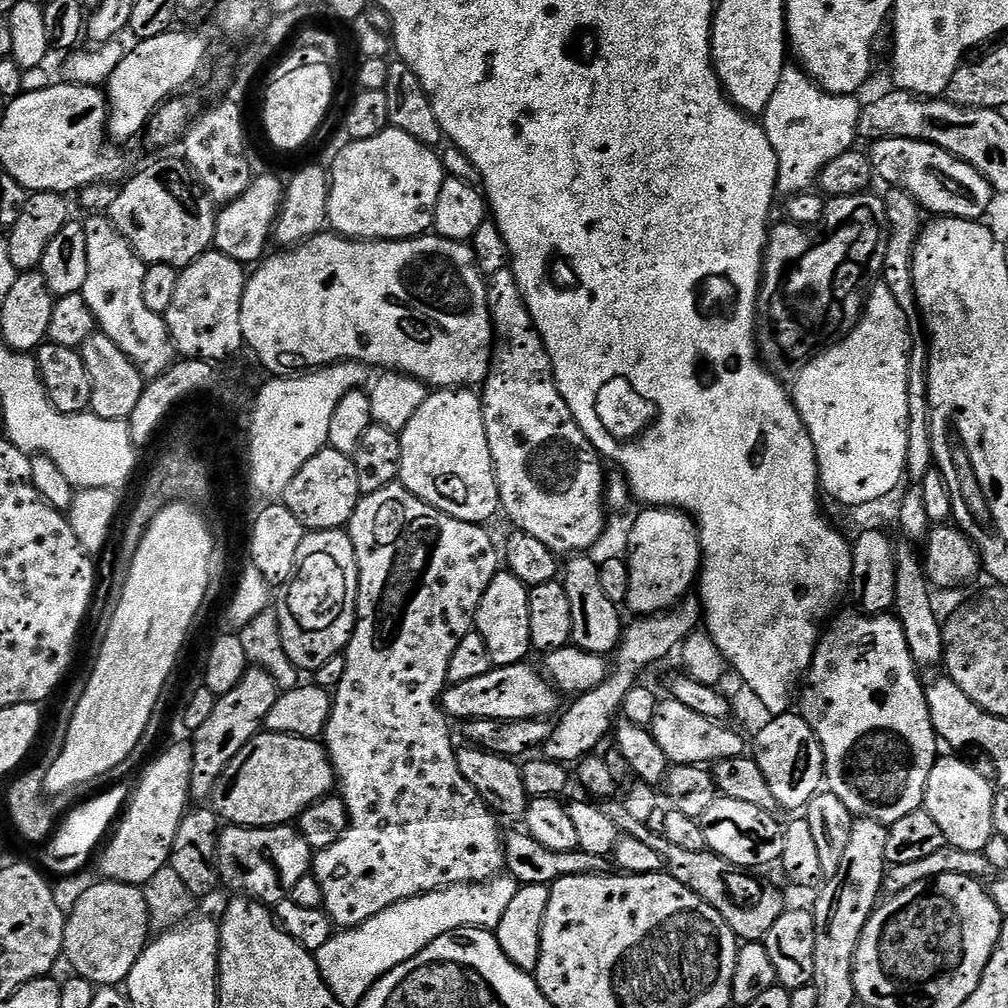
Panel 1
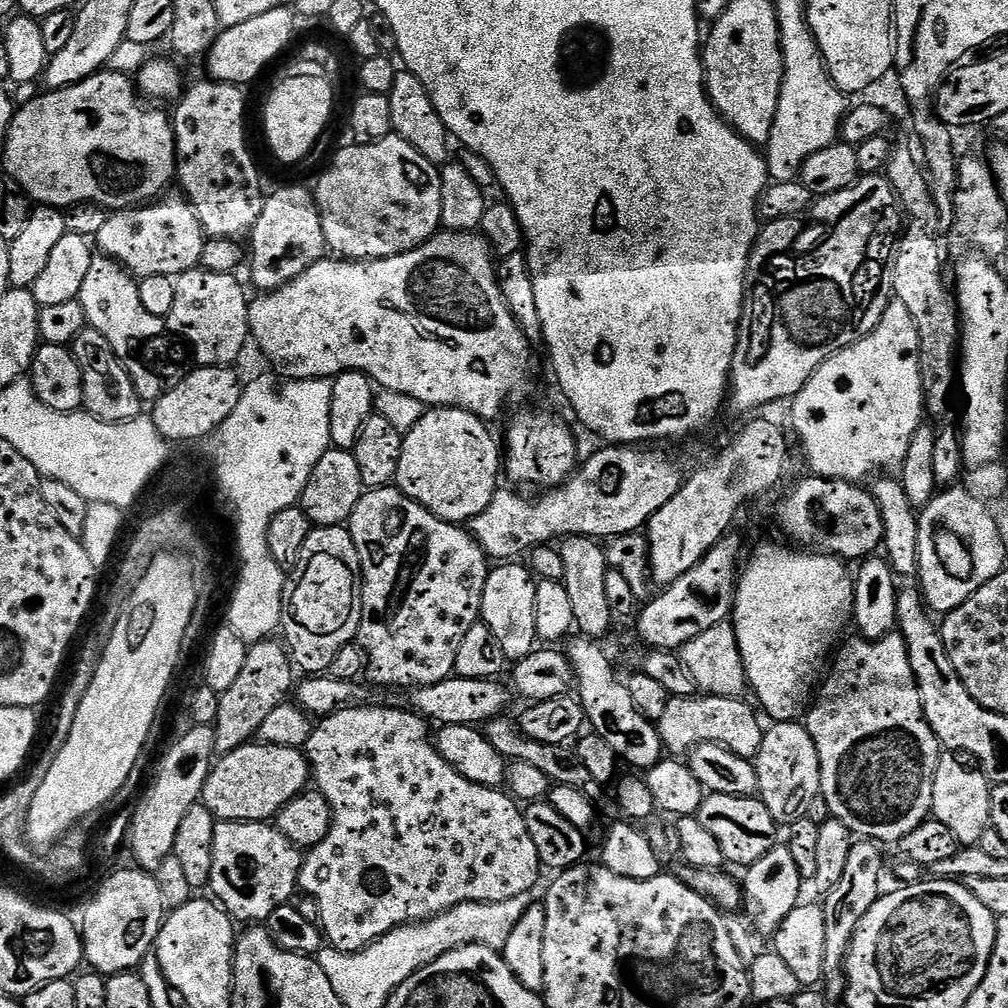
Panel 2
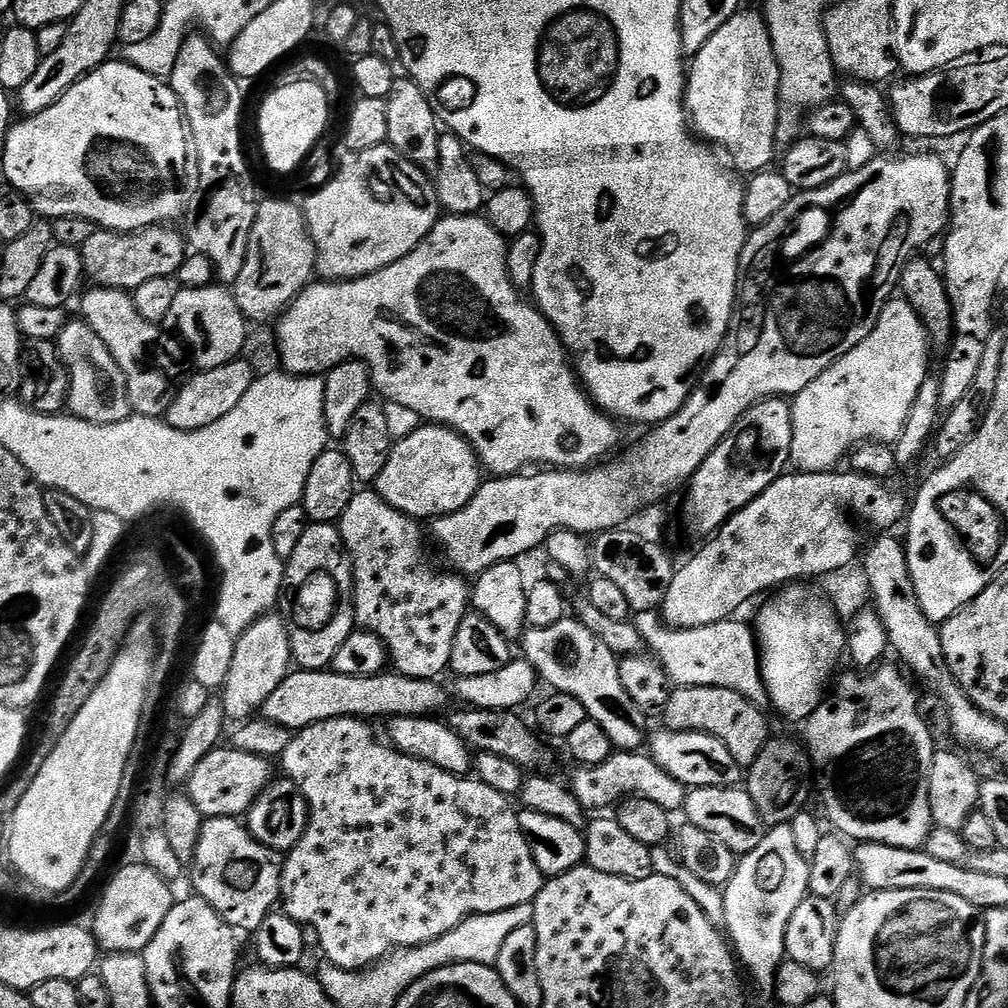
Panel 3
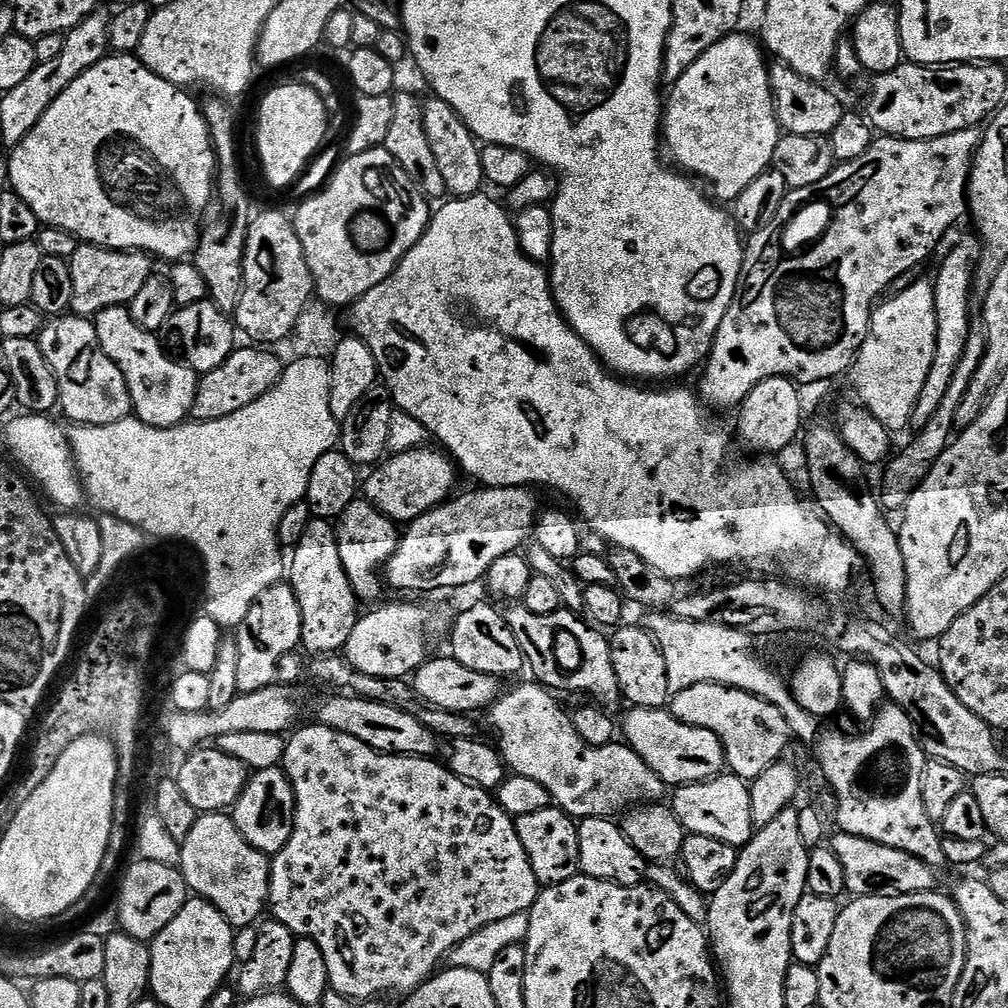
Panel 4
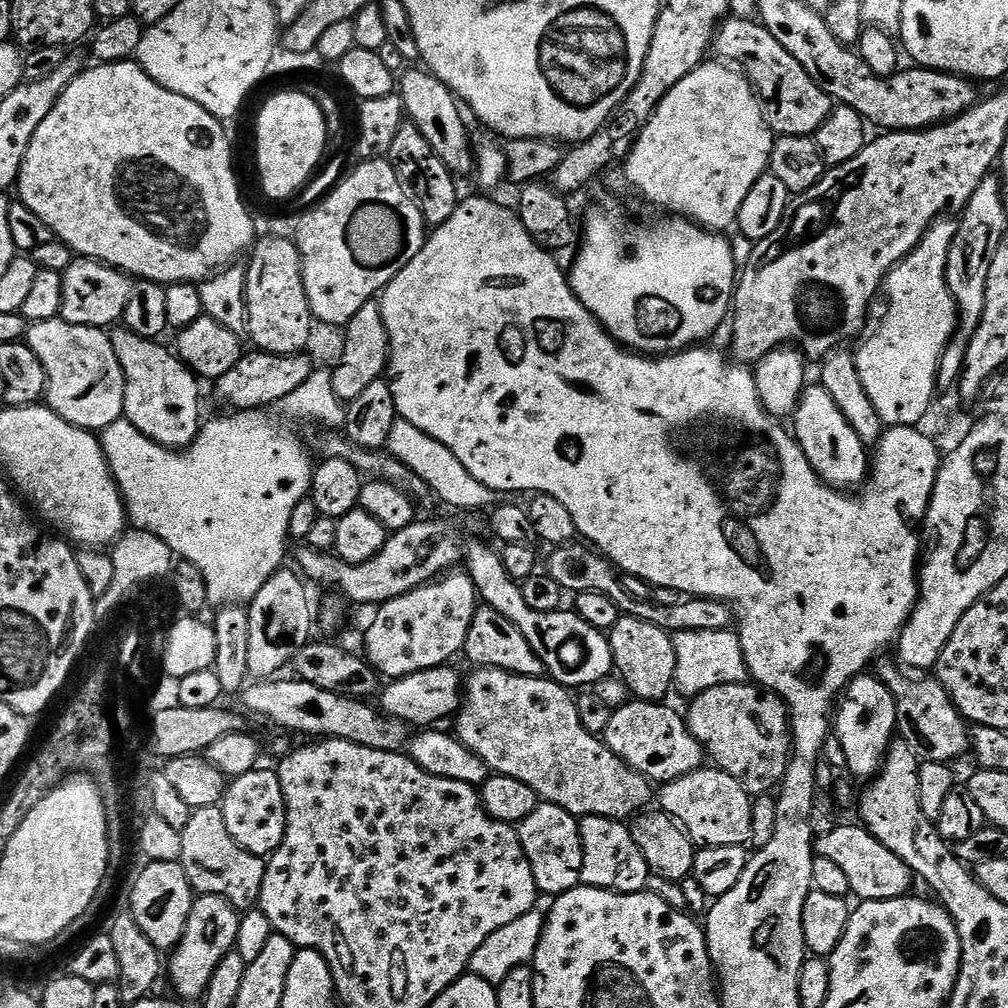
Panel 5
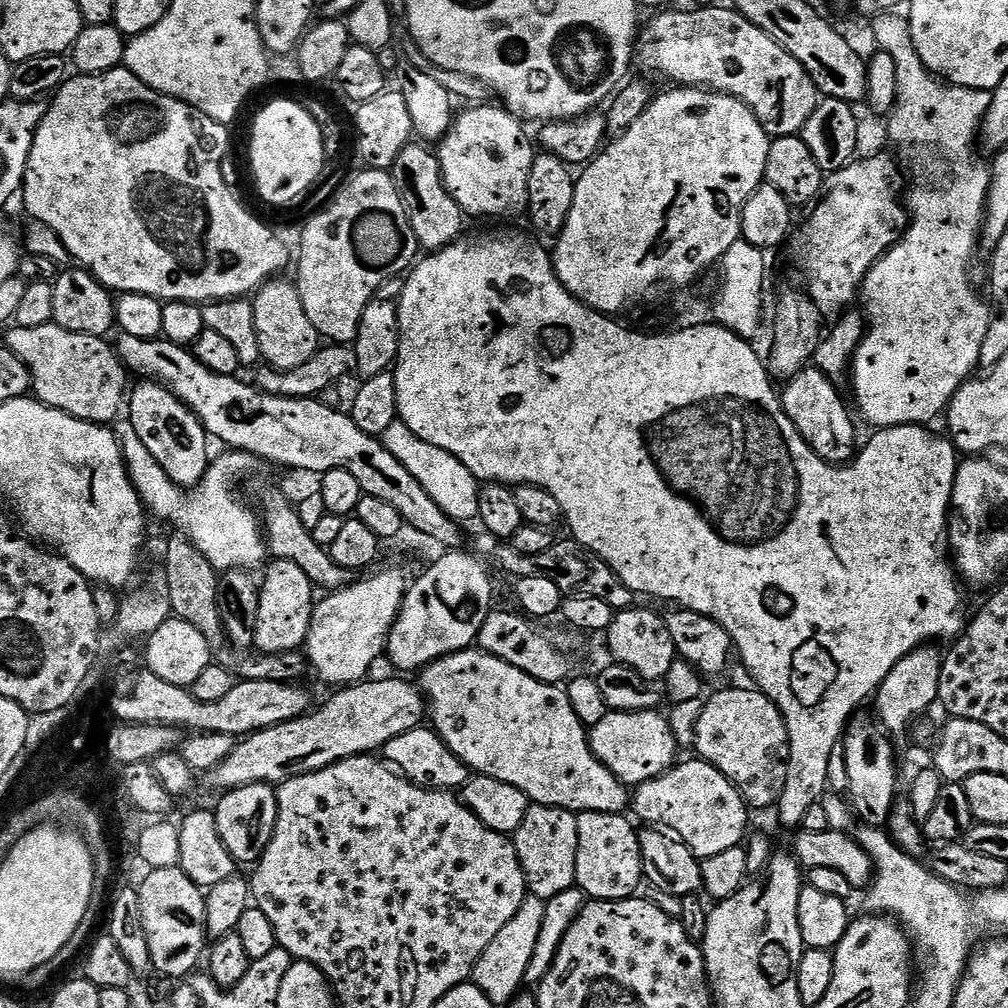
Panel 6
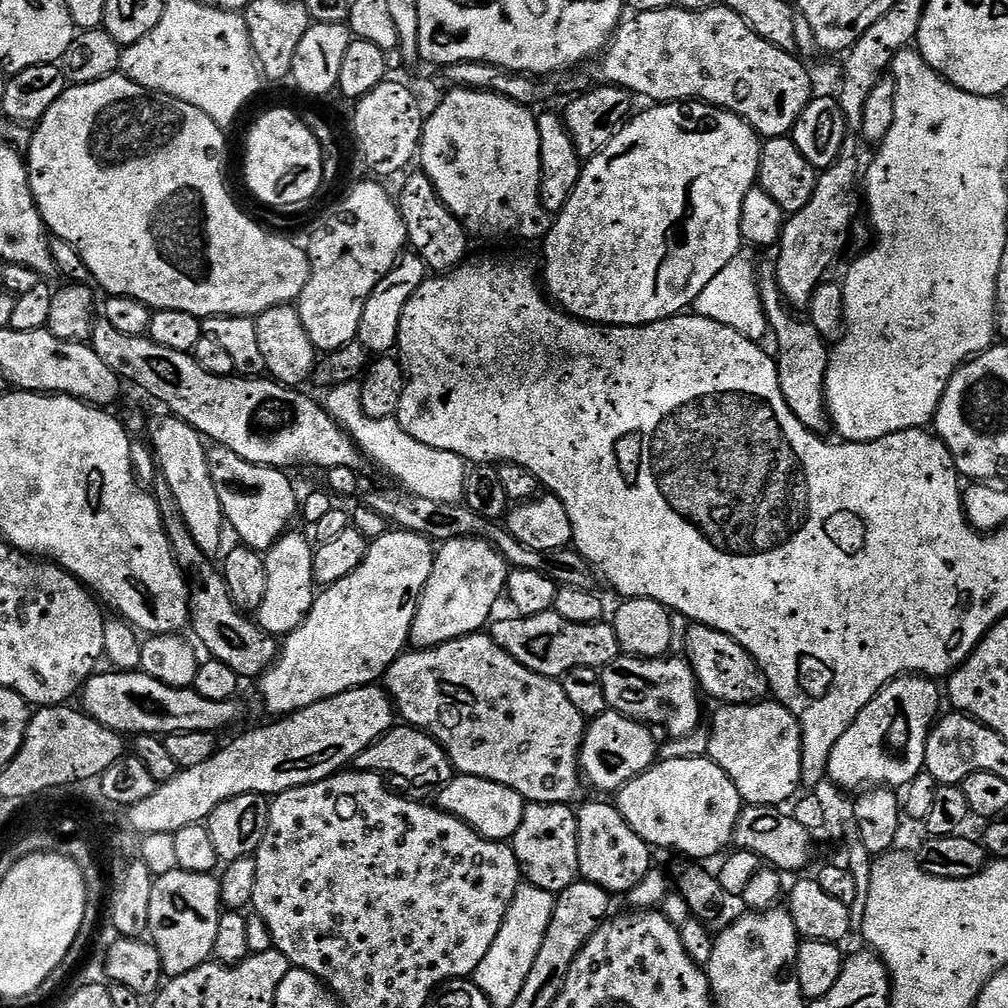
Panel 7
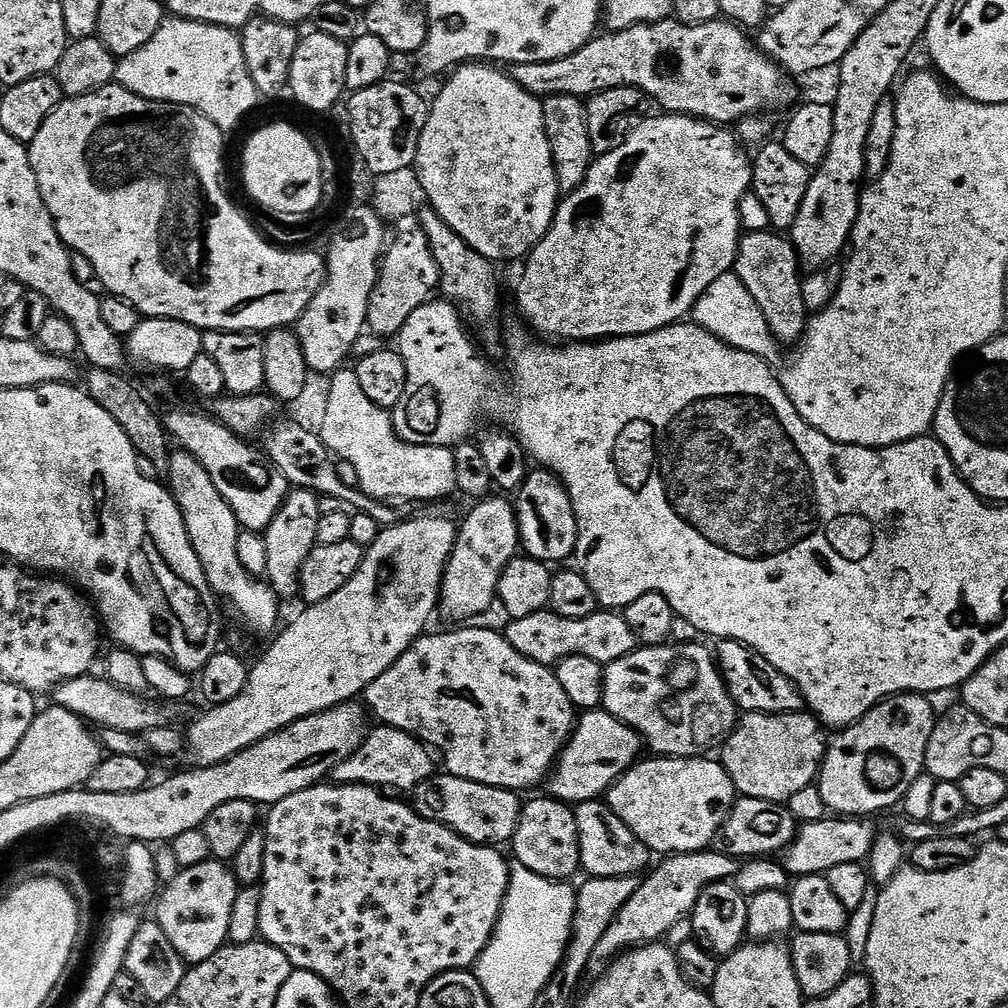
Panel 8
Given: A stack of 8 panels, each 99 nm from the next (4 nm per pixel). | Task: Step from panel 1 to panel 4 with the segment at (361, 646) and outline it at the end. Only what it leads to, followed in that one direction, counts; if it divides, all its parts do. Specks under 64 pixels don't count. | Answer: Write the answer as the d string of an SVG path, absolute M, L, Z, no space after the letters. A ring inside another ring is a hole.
M357 498L353 504L346 506L346 510L336 524L336 537L338 538L338 554L342 554L342 566L352 583L352 589L355 590L357 597L361 601L381 599L380 584L382 588L382 576L376 571L383 569L388 563L388 559L396 552L396 547L400 544L402 532L398 527L397 521L391 520L388 516L383 516L380 511L363 498ZM315 722L309 724L309 728L297 727L287 737L284 745L282 767L294 790L296 817L290 842L286 842L282 851L277 852L270 860L272 873L268 908L271 919L282 922L282 926L290 929L296 937L313 940L318 950L322 950L322 958L326 958L331 991L342 994L347 1000L367 1002L383 997L383 992L416 992L427 980L437 975L448 953L466 942L470 934L482 930L482 926L490 926L490 922L499 922L501 918L527 912L540 895L542 885L536 881L530 858L526 858L526 850L522 850L522 838L518 838L515 819L505 814L493 793L462 782L462 778L458 778L441 761L439 764L439 759L427 756L392 756L389 752L374 750L366 746L366 742L358 742L358 738L347 736L338 730L330 730Z

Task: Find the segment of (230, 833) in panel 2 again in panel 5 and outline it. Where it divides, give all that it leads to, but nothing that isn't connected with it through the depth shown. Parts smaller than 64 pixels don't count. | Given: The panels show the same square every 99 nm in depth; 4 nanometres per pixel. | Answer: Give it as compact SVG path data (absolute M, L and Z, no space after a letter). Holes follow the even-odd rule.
M219 807L193 810L190 814L190 822L186 822L180 837L182 854L178 862L182 870L186 870L186 878L190 882L193 893L201 896L221 896L237 910L255 909L259 905L265 861L242 850L242 846L238 846L234 838L230 838L230 830L226 830L226 822L222 818Z

